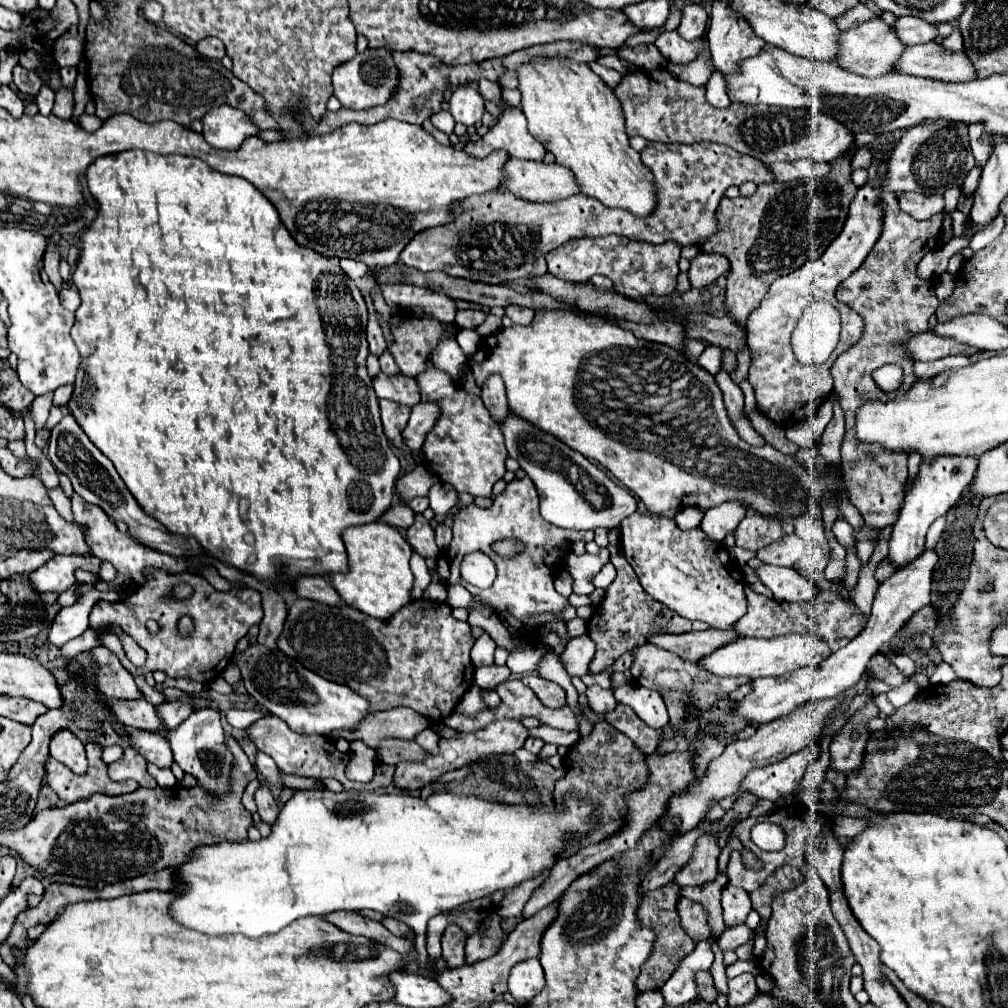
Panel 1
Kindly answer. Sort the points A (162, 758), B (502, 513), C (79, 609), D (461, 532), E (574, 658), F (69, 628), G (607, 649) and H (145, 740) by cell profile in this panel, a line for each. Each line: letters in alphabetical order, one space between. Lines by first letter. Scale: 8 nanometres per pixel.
A H
B D
C F
E
G

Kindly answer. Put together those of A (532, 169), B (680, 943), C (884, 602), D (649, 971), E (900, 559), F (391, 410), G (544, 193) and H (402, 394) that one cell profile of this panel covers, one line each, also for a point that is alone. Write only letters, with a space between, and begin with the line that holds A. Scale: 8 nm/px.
A G
B D
C
E
F
H

